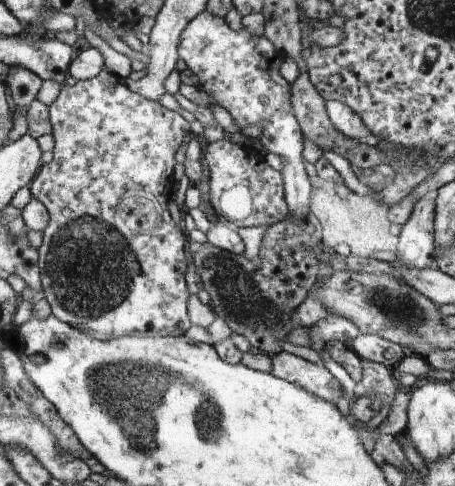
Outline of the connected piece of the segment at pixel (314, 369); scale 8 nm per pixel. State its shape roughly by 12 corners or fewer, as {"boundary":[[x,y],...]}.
{"boundary":[[271,356],[277,377],[337,402],[341,383],[321,363]]}

